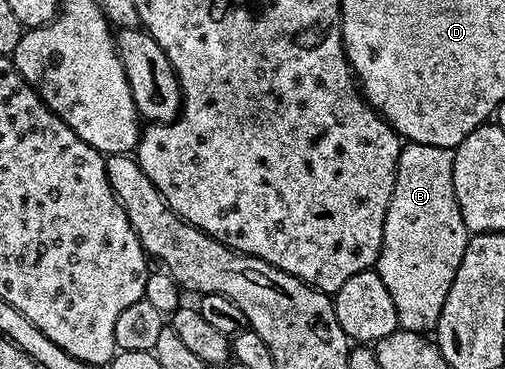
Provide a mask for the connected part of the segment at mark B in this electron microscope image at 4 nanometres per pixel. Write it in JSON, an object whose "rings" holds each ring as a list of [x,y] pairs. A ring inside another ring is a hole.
{"rings":[[[406,142],[397,162],[395,189],[375,268],[395,301],[400,330],[429,333],[436,328],[470,234],[453,188],[453,151],[439,145]]]}

